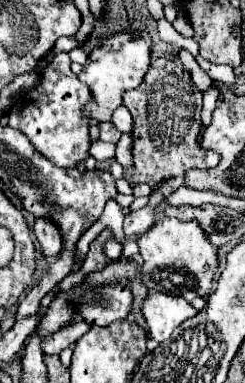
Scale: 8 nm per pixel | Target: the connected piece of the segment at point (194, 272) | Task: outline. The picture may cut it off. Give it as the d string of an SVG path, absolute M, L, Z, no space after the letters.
M157 215L153 227L137 237L137 245L143 257L139 275L149 291L177 295L187 301L193 301L195 297L207 297L211 293L217 269L217 249L207 243L207 237L203 229L199 229L197 221L183 223L175 217Z

